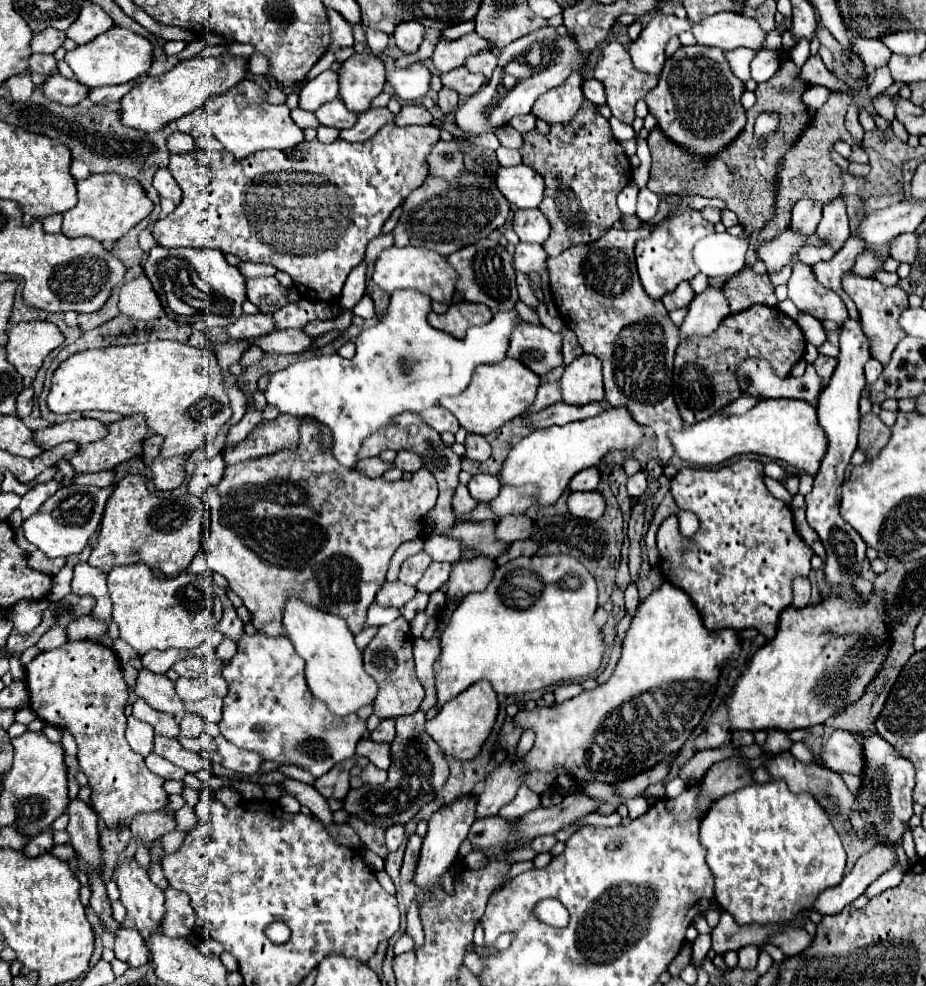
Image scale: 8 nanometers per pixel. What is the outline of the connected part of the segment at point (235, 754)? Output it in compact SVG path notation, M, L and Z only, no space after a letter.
M222 735L216 737L218 745L218 755L222 757L222 767L234 773L242 775L254 775L260 769L260 755L254 751L246 751L242 747L234 747L230 741L226 741Z

